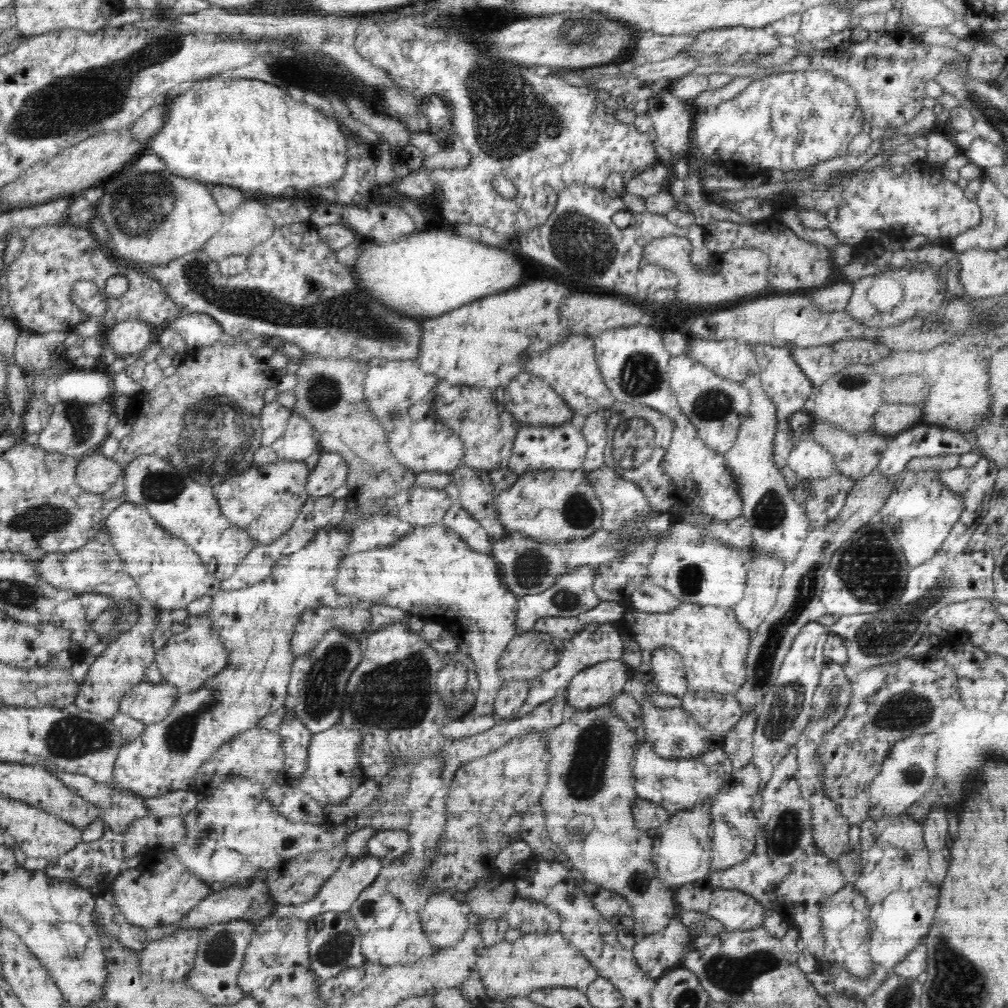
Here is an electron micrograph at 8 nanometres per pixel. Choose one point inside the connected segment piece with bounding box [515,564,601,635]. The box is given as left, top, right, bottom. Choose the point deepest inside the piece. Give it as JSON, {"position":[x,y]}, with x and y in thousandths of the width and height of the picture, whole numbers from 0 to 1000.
{"position":[570,582]}

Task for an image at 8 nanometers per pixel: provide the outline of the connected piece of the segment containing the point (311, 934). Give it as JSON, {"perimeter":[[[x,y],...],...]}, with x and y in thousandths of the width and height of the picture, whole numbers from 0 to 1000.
{"perimeter":[[[330,904],[313,908],[306,914],[306,938],[310,963],[319,974],[323,969],[331,970],[350,959],[359,959],[363,955],[358,943],[357,924],[345,904]]]}

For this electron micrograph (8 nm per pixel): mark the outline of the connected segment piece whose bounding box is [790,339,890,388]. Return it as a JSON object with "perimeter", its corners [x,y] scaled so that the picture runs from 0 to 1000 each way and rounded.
{"perimeter":[[[849,336],[821,342],[789,343],[784,350],[796,369],[812,385],[835,365],[845,361],[864,362],[881,353],[883,346],[873,337]]]}

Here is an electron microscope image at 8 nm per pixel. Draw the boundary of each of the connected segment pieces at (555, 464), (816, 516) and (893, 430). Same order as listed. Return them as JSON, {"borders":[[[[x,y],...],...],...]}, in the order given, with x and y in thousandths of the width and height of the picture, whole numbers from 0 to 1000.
{"borders":[[[[572,418],[550,424],[520,422],[514,427],[509,442],[503,464],[513,471],[524,467],[577,465],[583,446],[583,440],[577,434],[577,427]]],[[[827,468],[819,475],[798,476],[806,491],[800,495],[797,504],[807,525],[819,522],[837,502],[849,476],[839,470]]],[[[877,397],[867,411],[867,429],[877,433],[891,432],[916,419],[916,404],[905,398]]]]}

